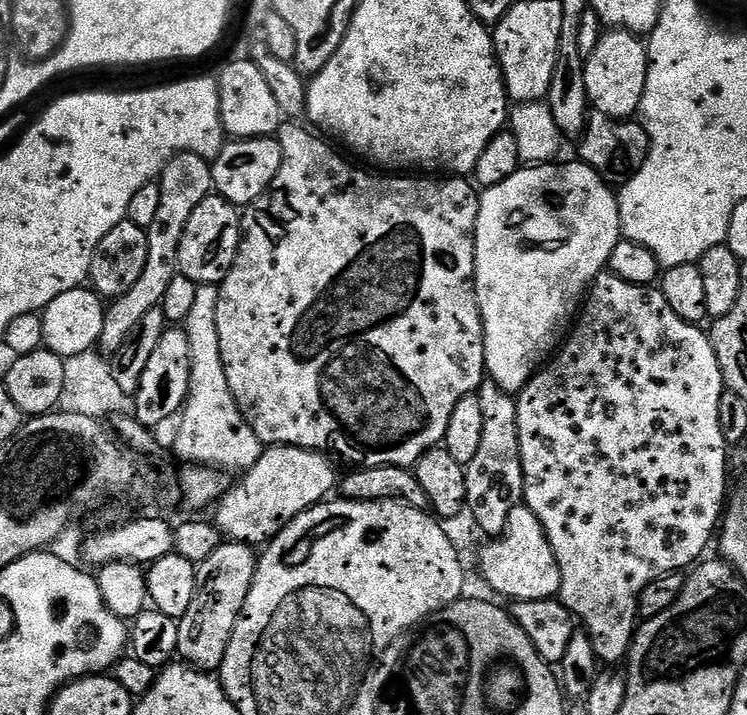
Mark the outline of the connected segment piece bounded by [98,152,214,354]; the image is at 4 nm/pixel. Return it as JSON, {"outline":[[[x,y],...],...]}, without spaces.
{"outline":[[[180,152],[165,166],[158,177],[162,202],[158,205],[154,222],[147,228],[148,249],[146,250],[146,266],[142,270],[142,278],[134,282],[134,290],[126,290],[126,294],[115,297],[104,309],[102,334],[98,345],[104,354],[115,354],[126,342],[130,330],[138,326],[138,322],[150,310],[161,307],[166,298],[166,290],[170,282],[178,274],[178,250],[182,242],[182,234],[186,234],[186,222],[190,222],[190,214],[194,214],[198,202],[213,195],[212,165],[193,152]]]}

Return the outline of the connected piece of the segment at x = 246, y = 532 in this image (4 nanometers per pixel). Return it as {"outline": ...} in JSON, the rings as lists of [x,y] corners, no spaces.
{"outline":[[[285,444],[265,447],[258,463],[247,469],[215,505],[216,527],[229,541],[267,545],[295,516],[333,495],[338,475],[331,462],[325,453],[312,452],[309,448]]]}

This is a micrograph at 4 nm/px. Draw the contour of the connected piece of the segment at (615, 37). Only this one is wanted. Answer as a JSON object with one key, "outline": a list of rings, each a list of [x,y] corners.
{"outline":[[[605,31],[598,46],[594,46],[594,54],[585,59],[584,73],[588,102],[595,111],[614,120],[635,117],[640,111],[640,103],[646,90],[648,50],[645,41],[634,32]]]}

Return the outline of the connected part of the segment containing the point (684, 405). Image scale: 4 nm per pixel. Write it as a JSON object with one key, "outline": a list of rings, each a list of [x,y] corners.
{"outline":[[[605,270],[592,281],[583,301],[582,311],[570,335],[563,341],[562,347],[518,393],[516,409],[520,461],[524,475],[523,503],[542,522],[546,538],[554,550],[554,558],[560,571],[558,599],[567,606],[568,611],[579,623],[580,620],[584,623],[581,624],[583,631],[592,639],[594,654],[601,665],[619,665],[631,650],[632,638],[636,635],[638,627],[642,590],[646,590],[646,586],[650,586],[652,580],[662,578],[666,574],[691,569],[705,555],[703,552],[707,550],[708,543],[711,540],[713,543],[717,535],[718,525],[726,507],[726,497],[730,492],[730,487],[728,488],[730,446],[726,438],[722,438],[722,422],[718,420],[718,402],[725,390],[724,375],[720,369],[718,354],[712,345],[711,335],[701,325],[678,318],[678,314],[670,310],[670,302],[666,302],[659,287],[628,284],[613,272]]]}

